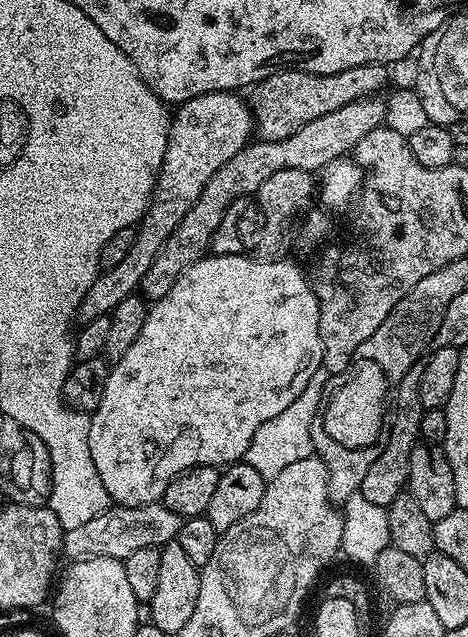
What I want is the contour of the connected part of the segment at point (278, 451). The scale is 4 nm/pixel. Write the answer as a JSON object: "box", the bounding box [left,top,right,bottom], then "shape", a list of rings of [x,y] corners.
{"box":[244,371,330,481],"shape":[[[317,371],[315,377],[311,377],[307,389],[303,389],[303,393],[299,393],[299,397],[295,397],[295,401],[283,409],[283,413],[271,417],[271,421],[263,421],[263,425],[255,429],[255,437],[251,437],[251,445],[247,445],[245,450],[244,462],[249,463],[251,469],[256,469],[267,481],[279,477],[287,465],[295,465],[295,461],[303,461],[314,454],[311,425],[321,407],[325,384],[330,378],[328,371]]]}

